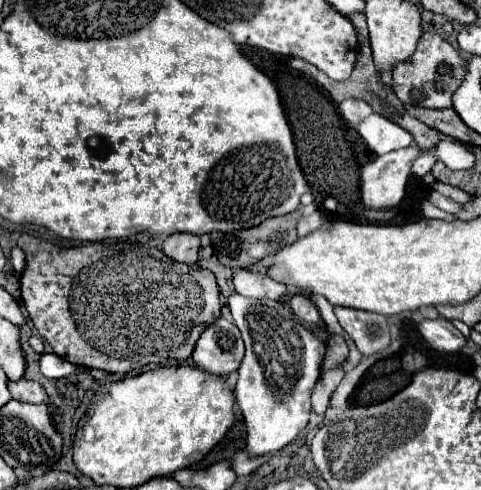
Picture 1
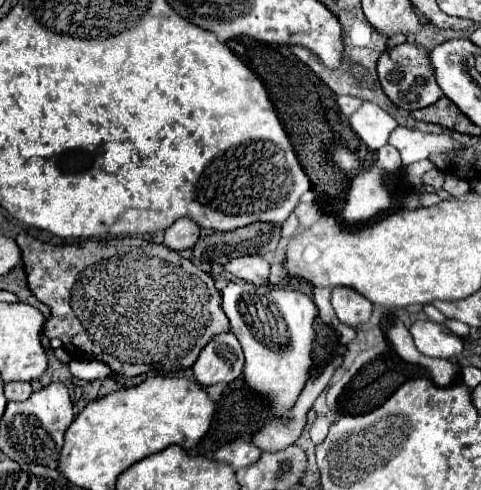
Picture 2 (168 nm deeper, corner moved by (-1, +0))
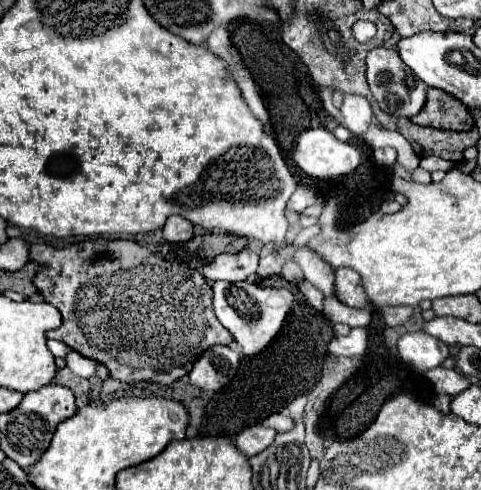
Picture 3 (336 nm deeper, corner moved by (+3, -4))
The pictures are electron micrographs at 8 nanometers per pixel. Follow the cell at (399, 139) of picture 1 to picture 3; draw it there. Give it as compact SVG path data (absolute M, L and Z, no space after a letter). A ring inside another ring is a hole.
M346 94L344 96L342 114L344 114L342 126L346 126L360 140L364 138L364 134L374 124L374 112L372 112L368 100L362 98L362 96L356 96L356 94Z

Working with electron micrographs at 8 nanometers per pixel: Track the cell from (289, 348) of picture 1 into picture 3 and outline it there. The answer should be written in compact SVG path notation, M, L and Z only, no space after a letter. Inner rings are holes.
M214 282L214 310L222 326L234 336L236 344L242 348L244 358L254 358L266 350L280 330L284 328L286 316L294 306L294 296L286 288L262 288L248 282Z

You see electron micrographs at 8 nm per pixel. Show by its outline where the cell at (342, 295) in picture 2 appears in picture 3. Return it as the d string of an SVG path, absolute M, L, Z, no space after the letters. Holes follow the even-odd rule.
M342 268L342 270L336 270L336 282L334 282L334 296L350 306L350 308L366 308L368 306L368 300L366 300L366 294L362 290L362 282L358 278L358 274L350 268Z

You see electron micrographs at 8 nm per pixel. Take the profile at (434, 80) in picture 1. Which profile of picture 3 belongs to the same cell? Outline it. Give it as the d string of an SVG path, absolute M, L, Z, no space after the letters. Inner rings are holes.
M374 48L366 58L366 76L368 76L370 92L376 98L378 106L388 114L410 118L422 110L422 106L426 102L428 86L410 74L412 74L412 70L402 62L398 50Z

